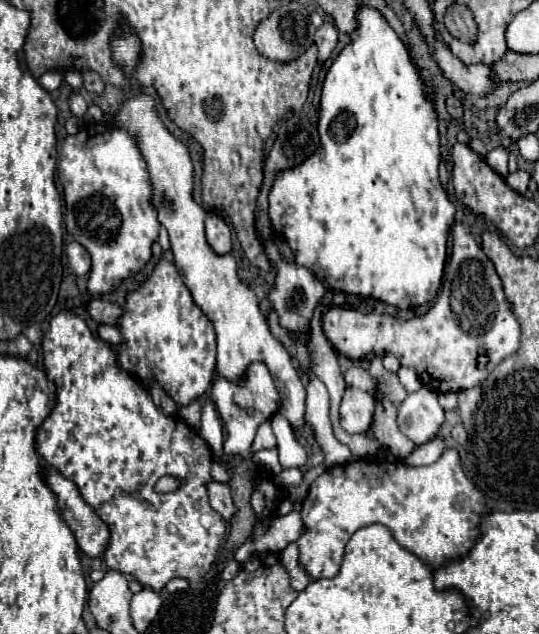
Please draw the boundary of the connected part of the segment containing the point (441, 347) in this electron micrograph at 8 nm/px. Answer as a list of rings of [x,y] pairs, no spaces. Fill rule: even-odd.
[[[462,222],[452,226],[452,258],[438,298],[424,316],[402,320],[390,314],[362,314],[356,308],[332,306],[322,314],[322,328],[340,354],[360,360],[370,352],[376,356],[392,352],[402,366],[418,372],[422,384],[438,392],[474,388],[520,346],[520,324],[504,294],[502,280],[482,246],[472,236],[470,226],[464,226]],[[452,308],[456,308],[456,318]],[[480,348],[488,350],[490,356],[490,362],[482,372],[476,368],[476,354]]]

